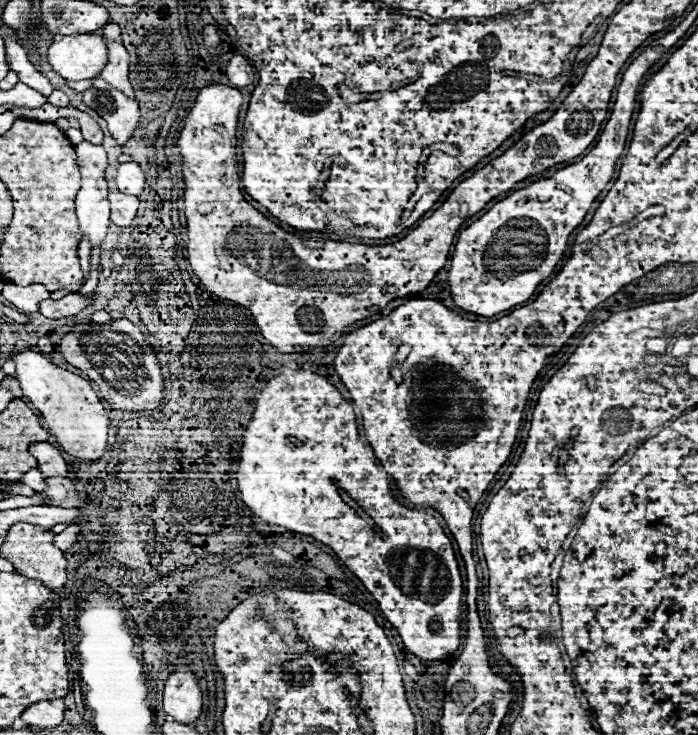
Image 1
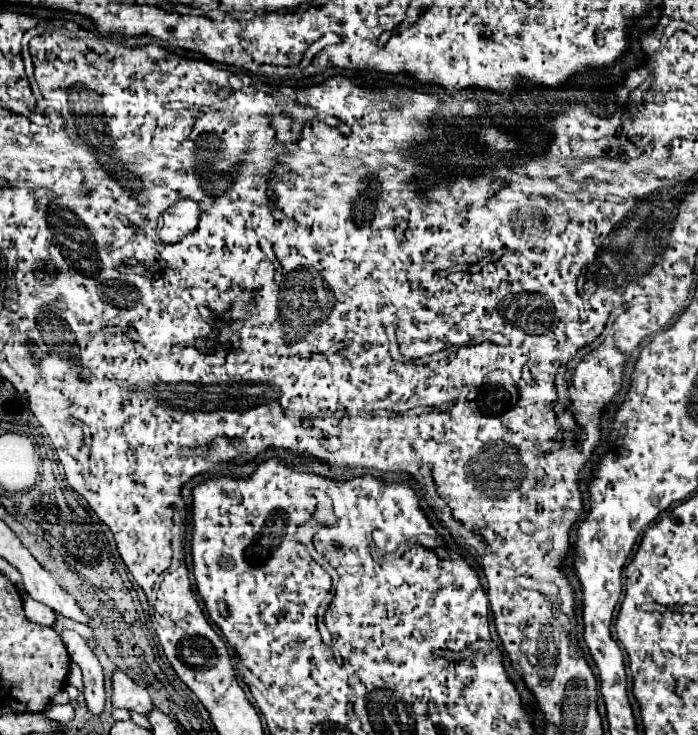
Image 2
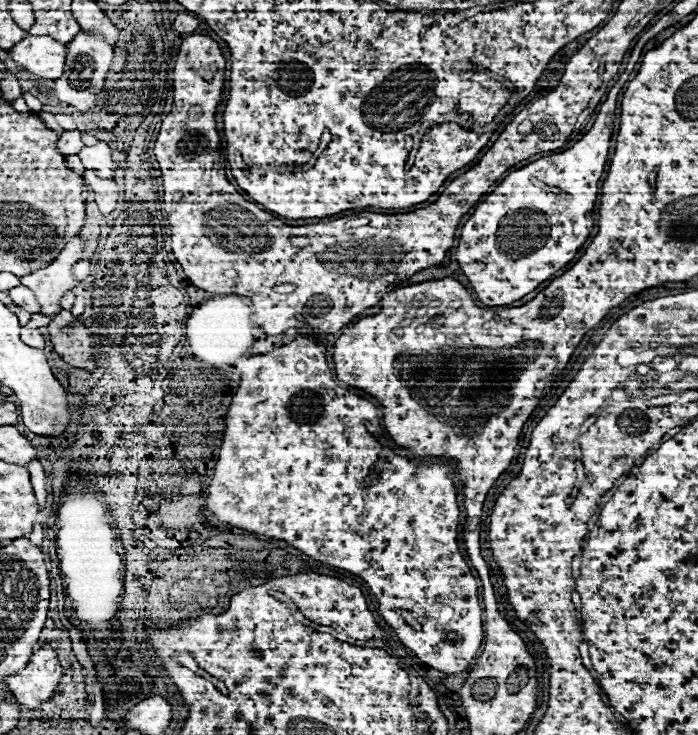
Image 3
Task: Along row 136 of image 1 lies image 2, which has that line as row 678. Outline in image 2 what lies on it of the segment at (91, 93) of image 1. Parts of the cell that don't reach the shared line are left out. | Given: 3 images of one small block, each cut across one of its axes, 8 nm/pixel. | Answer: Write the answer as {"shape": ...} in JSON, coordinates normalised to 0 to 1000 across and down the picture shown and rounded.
{"shape":[[[166,912],[163,922],[160,922],[160,958],[166,963],[181,963],[181,966],[192,966],[203,974],[212,974],[221,963],[215,944],[198,933],[186,920],[181,920],[175,912]]]}

